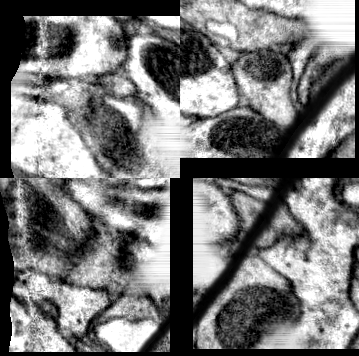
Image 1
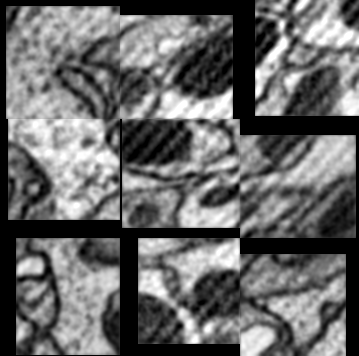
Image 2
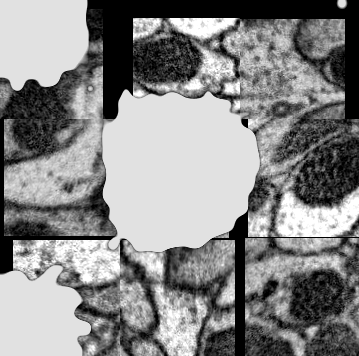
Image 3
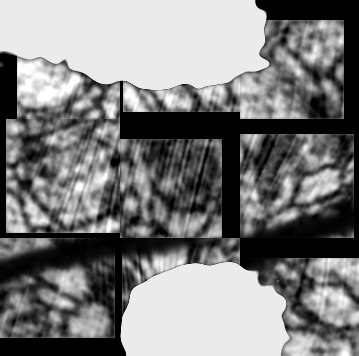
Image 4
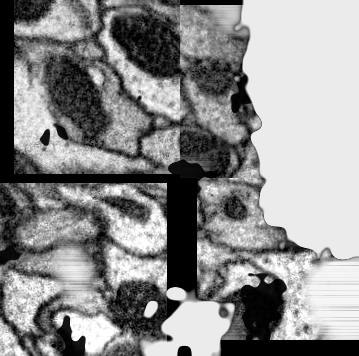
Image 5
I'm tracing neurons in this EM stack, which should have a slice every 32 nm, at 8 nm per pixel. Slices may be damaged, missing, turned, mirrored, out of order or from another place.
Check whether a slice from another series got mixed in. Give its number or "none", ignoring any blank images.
4

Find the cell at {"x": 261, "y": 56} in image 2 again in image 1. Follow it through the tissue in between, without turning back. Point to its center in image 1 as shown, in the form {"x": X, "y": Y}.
{"x": 181, "y": 69}

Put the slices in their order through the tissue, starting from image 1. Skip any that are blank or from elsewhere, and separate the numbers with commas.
1, 2, 5, 3

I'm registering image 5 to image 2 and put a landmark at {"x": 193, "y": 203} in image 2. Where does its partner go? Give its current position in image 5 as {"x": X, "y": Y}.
{"x": 150, "y": 214}

